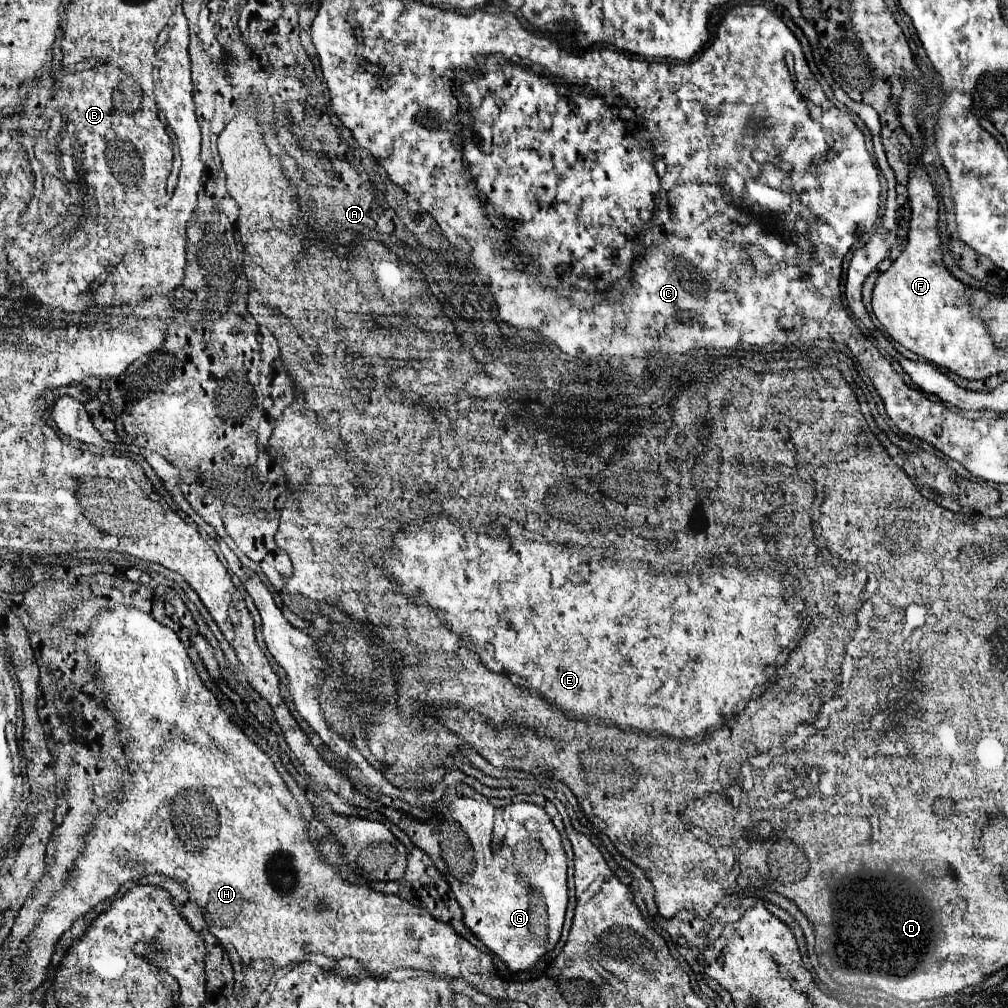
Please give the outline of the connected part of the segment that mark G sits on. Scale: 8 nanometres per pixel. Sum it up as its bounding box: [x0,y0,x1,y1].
[389,801,567,971]

